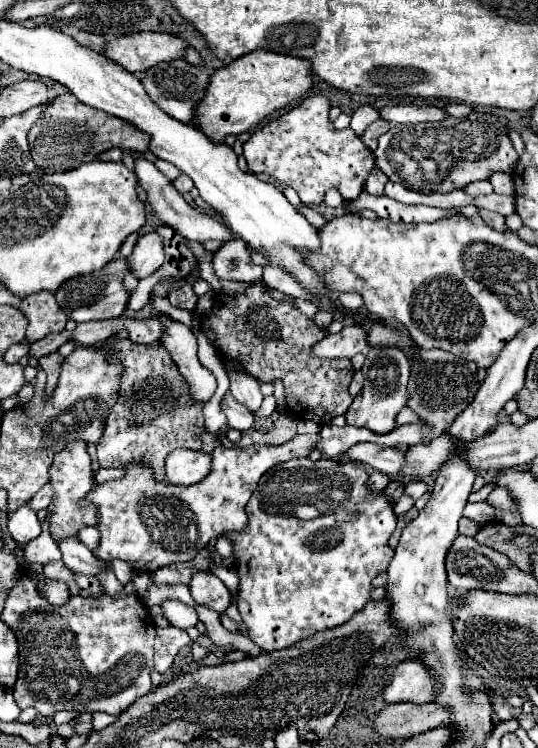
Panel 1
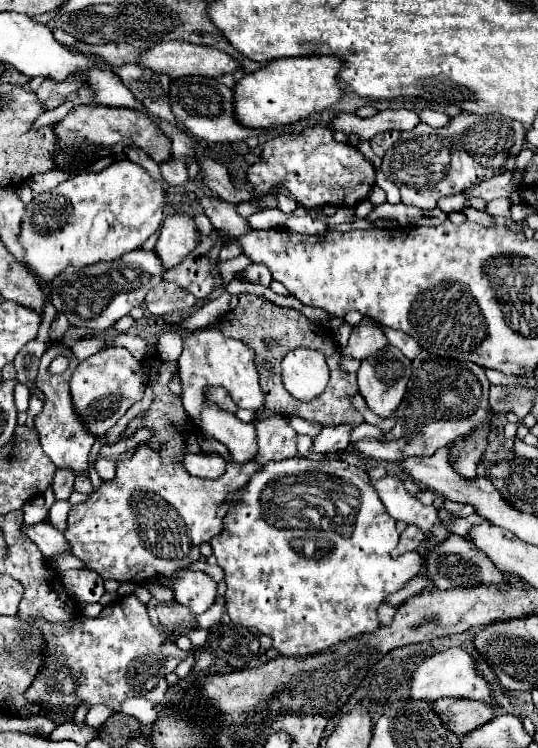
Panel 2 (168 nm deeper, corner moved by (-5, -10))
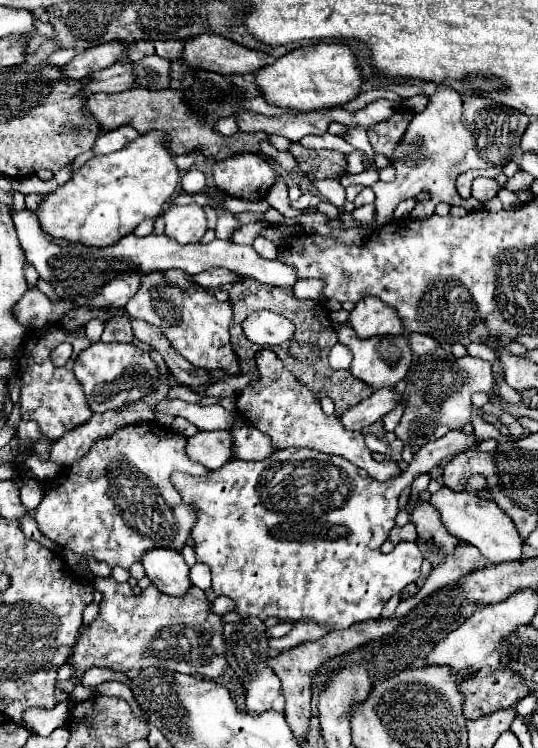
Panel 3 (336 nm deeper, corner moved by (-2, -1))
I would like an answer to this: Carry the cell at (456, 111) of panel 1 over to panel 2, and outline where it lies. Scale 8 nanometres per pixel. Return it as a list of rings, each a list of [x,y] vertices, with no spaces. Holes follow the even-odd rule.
[[[424,109],[424,111],[418,111],[418,115],[422,117],[424,123],[428,123],[430,127],[446,127],[450,123],[450,117],[446,113],[438,113],[438,111],[432,111],[432,109]]]

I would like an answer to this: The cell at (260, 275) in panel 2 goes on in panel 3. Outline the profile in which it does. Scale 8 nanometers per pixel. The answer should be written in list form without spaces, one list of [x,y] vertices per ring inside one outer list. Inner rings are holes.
[[[263,236],[255,238],[253,248],[255,248],[263,258],[277,258],[277,246],[275,246],[271,240],[263,238]]]

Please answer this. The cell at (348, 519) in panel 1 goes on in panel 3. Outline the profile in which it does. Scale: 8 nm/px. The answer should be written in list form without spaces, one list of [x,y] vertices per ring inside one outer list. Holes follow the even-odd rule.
[[[451,430],[447,432],[443,438],[435,440],[435,442],[427,442],[427,446],[419,448],[417,454],[413,456],[413,460],[409,462],[409,466],[405,470],[401,470],[399,478],[391,478],[391,482],[375,482],[363,468],[351,464],[349,460],[341,458],[341,456],[331,456],[331,454],[323,454],[323,452],[315,452],[309,448],[285,448],[285,450],[275,450],[267,460],[261,462],[243,462],[237,458],[231,458],[227,464],[223,464],[223,468],[219,470],[211,470],[203,476],[193,476],[193,474],[171,474],[171,484],[175,486],[175,490],[179,490],[179,494],[185,498],[185,502],[197,510],[197,522],[191,530],[191,538],[195,542],[195,554],[197,554],[197,562],[203,562],[211,568],[211,576],[213,576],[213,592],[215,596],[227,596],[231,600],[237,602],[235,612],[239,612],[241,616],[257,616],[261,620],[267,620],[271,616],[277,616],[279,620],[289,620],[289,622],[297,622],[303,618],[311,618],[317,624],[329,628],[329,630],[341,630],[341,628],[349,628],[357,622],[365,622],[365,620],[377,620],[381,616],[381,610],[385,606],[385,602],[395,596],[401,594],[401,590],[415,582],[419,578],[421,572],[421,562],[423,562],[423,554],[419,552],[415,542],[399,542],[389,554],[383,554],[379,550],[379,546],[387,540],[389,530],[395,526],[395,516],[397,516],[397,500],[399,494],[403,492],[403,488],[411,486],[413,478],[417,478],[419,474],[429,474],[433,472],[437,466],[441,466],[443,460],[449,460],[451,456],[465,452],[469,448],[475,448],[481,440],[475,436],[475,432],[467,434],[463,430]]]

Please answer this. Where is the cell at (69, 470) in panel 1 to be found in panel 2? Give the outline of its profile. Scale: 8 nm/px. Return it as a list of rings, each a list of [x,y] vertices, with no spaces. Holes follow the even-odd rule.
[[[52,343],[48,347],[48,351],[42,355],[40,359],[40,367],[38,367],[38,377],[36,377],[36,385],[38,389],[44,393],[44,409],[40,411],[40,415],[34,419],[34,425],[38,429],[38,435],[40,435],[40,443],[42,443],[42,449],[44,453],[50,457],[50,461],[58,467],[58,469],[70,469],[76,477],[78,475],[86,475],[88,473],[88,453],[90,453],[90,447],[94,445],[96,437],[90,435],[82,423],[78,421],[78,415],[74,413],[74,407],[72,407],[72,399],[70,399],[70,387],[68,387],[68,379],[72,375],[72,371],[76,369],[78,361],[72,357],[70,349],[62,343]],[[56,357],[66,357],[70,361],[68,369],[62,373],[62,375],[52,375],[48,371],[50,363],[56,359]]]

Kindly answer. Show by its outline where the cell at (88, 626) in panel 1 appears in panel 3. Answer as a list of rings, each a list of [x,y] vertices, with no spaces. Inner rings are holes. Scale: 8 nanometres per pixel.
[[[96,577],[94,588],[101,591],[103,600],[99,604],[99,616],[89,626],[81,628],[81,638],[69,658],[75,664],[75,676],[81,678],[83,672],[91,666],[109,666],[117,672],[141,670],[145,666],[165,666],[183,674],[203,676],[203,678],[219,678],[225,674],[229,666],[225,666],[225,638],[223,638],[223,618],[211,612],[211,600],[207,594],[195,586],[183,594],[183,598],[175,598],[159,592],[153,584],[143,590],[143,596],[135,596],[127,582],[117,582],[115,578]]]

